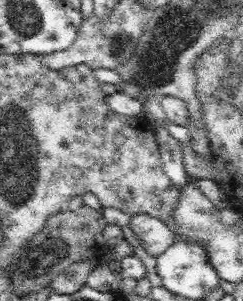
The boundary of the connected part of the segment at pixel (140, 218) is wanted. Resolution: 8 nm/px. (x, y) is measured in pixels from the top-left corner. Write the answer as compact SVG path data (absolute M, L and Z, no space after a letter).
M148 213L134 215L128 227L135 233L141 247L154 258L162 254L177 236L168 224Z

